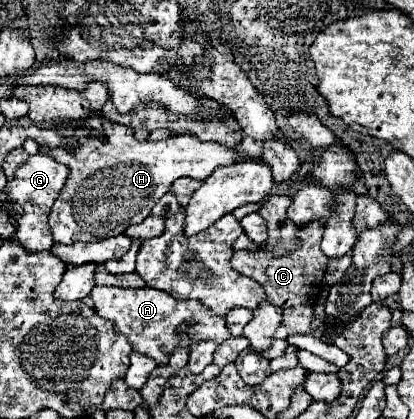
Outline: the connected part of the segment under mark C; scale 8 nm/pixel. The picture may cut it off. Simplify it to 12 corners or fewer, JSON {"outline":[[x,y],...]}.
{"outline":[[322,222],[298,228],[302,246],[276,256],[238,250],[232,268],[282,310],[274,338],[306,334],[328,258]]}

